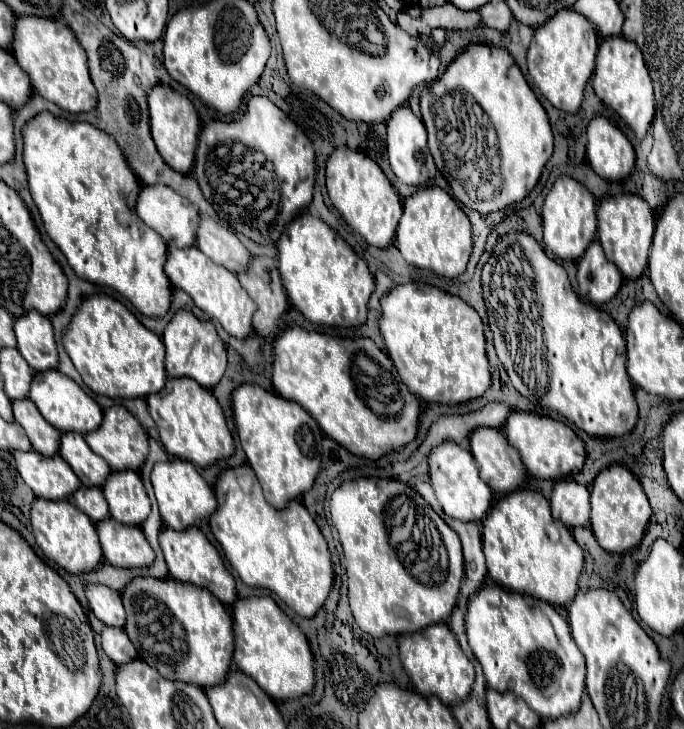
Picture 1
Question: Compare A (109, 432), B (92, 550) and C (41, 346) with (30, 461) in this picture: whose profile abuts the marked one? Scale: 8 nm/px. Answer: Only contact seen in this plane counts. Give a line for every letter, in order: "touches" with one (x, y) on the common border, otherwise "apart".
A: apart
B: touches (52, 499)
C: apart

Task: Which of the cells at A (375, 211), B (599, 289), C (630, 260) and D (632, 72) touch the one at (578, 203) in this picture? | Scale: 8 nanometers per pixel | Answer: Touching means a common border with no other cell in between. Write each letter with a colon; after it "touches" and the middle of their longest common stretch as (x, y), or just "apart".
A: apart
B: touches (585, 250)
C: touches (596, 220)
D: apart

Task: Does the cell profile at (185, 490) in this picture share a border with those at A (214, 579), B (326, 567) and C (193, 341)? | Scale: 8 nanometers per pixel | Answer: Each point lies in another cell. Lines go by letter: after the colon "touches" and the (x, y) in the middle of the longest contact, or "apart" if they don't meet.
A: touches (178, 529)
B: touches (216, 502)
C: apart

